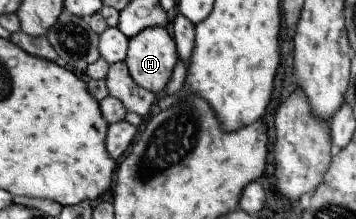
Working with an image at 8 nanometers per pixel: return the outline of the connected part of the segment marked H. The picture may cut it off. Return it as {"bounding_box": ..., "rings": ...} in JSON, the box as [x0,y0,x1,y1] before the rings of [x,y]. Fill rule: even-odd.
{"bounding_box":[124,27,177,95],"rings":[[[163,27],[146,28],[128,38],[124,61],[129,76],[154,95],[165,88],[177,59],[175,43]]]}

